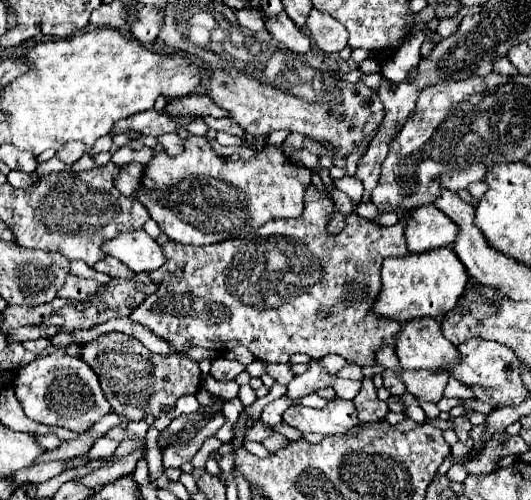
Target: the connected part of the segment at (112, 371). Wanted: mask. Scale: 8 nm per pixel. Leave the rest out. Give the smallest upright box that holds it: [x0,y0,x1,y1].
[80,333,200,421]

